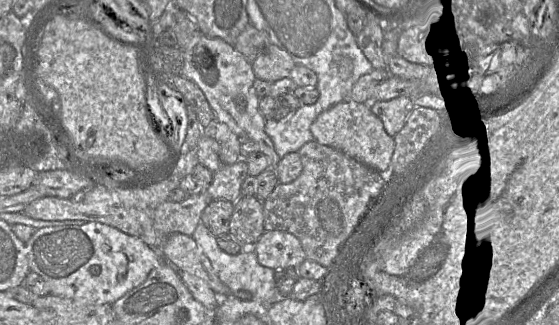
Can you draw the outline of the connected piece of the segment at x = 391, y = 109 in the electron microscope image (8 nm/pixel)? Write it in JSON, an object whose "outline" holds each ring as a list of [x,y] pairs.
{"outline":[[[408,97],[371,102],[369,106],[372,113],[382,121],[384,130],[391,137],[403,128],[407,117],[413,110],[412,101]]]}

